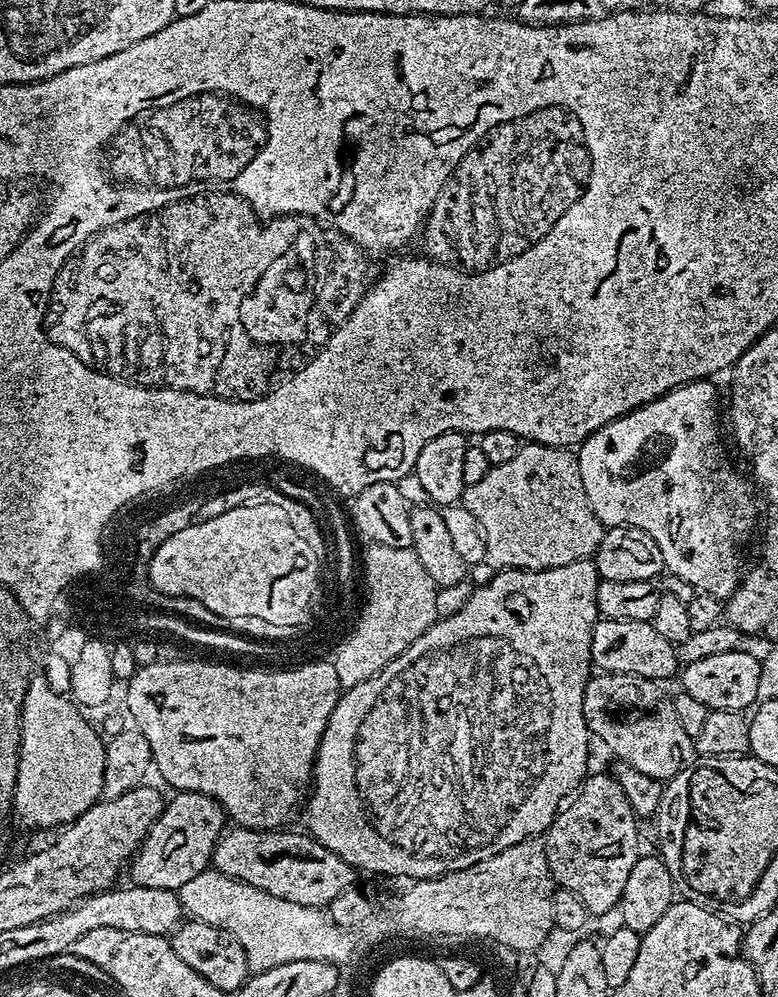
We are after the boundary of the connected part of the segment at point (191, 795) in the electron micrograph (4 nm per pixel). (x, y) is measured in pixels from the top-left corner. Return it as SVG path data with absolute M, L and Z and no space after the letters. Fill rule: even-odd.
M181 791L175 795L173 800L169 799L165 803L162 814L130 861L131 883L135 887L176 892L186 886L190 878L198 878L198 874L209 867L216 843L226 831L224 805L213 796L204 792Z

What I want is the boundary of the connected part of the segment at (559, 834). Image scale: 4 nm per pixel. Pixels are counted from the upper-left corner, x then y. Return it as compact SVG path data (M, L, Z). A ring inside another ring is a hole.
M585 775L571 803L557 812L552 825L543 833L542 843L548 863L547 875L553 881L556 879L559 887L578 894L589 917L596 918L619 905L626 878L630 878L630 870L634 870L638 855L638 818L626 802L615 777L592 775Z

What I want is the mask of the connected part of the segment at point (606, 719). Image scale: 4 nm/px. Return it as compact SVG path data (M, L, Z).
M605 673L597 680L596 677L589 679L584 691L588 731L595 739L597 736L621 763L634 767L647 777L667 782L693 759L694 748L682 748L682 738L689 740L692 737L678 725L669 697L658 700L630 684L633 683L620 673Z

